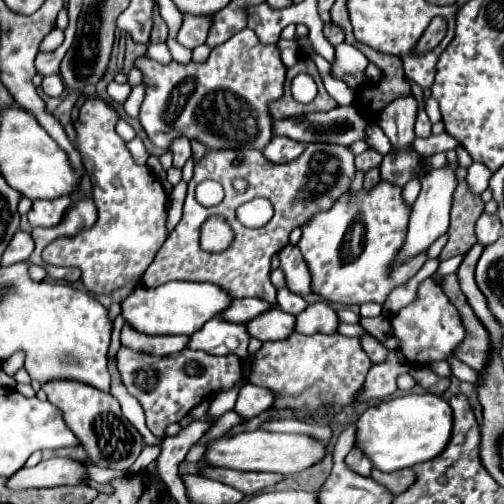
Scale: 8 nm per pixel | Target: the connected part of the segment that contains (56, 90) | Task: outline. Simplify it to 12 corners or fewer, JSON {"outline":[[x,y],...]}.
{"outline":[[58,75],[44,77],[42,91],[48,97],[64,93]]}

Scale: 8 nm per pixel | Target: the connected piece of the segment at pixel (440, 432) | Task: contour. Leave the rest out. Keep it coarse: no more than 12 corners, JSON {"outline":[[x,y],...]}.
{"outline":[[438,395],[368,407],[354,447],[392,473],[434,459],[452,409]]}

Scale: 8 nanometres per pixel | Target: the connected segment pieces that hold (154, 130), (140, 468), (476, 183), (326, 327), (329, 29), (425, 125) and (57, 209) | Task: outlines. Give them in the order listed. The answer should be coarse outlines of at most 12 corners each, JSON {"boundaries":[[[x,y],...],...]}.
{"boundaries":[[[248,27],[206,63],[136,59],[140,123],[168,149],[270,139],[276,45]],[[146,445],[128,470],[141,473],[158,459],[160,445]],[[472,163],[466,173],[468,189],[482,195],[490,171],[482,163]],[[316,301],[296,315],[302,335],[334,333],[336,311]],[[324,23],[324,37],[332,45],[344,41],[344,31],[336,23]],[[426,111],[418,113],[416,135],[430,137],[430,119]],[[70,199],[34,201],[28,221],[32,227],[58,225]]]}

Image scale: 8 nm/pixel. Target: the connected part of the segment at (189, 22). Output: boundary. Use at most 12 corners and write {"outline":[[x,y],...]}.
{"outline":[[184,17],[178,43],[188,49],[206,41],[210,17]]}

